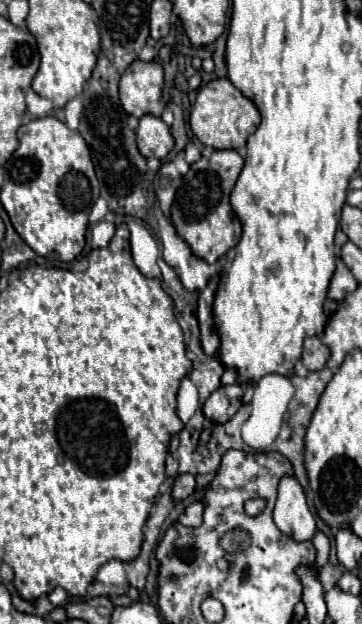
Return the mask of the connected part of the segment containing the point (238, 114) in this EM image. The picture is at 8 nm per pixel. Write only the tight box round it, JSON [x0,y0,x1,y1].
[189,78,261,150]

